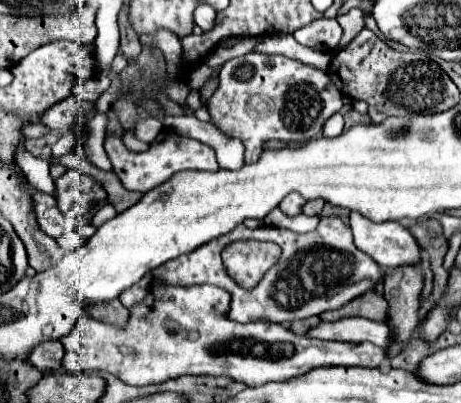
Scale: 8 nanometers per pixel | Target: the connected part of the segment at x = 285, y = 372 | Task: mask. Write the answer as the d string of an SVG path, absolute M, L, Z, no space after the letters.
M210 284L200 286L158 286L130 310L126 328L102 324L82 316L74 330L60 338L66 348L64 368L72 372L106 370L126 384L146 386L166 382L184 374L228 376L246 386L282 382L316 366L380 366L386 356L374 344L342 344L310 340L272 322L238 324L226 318L230 296Z

